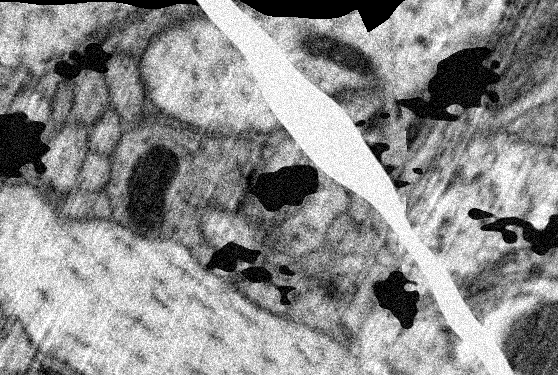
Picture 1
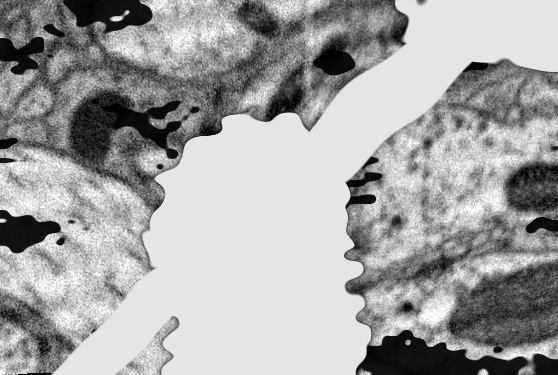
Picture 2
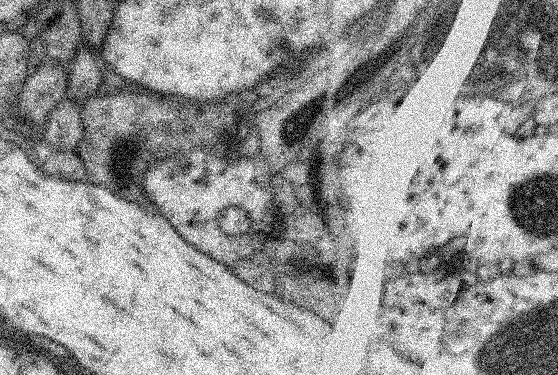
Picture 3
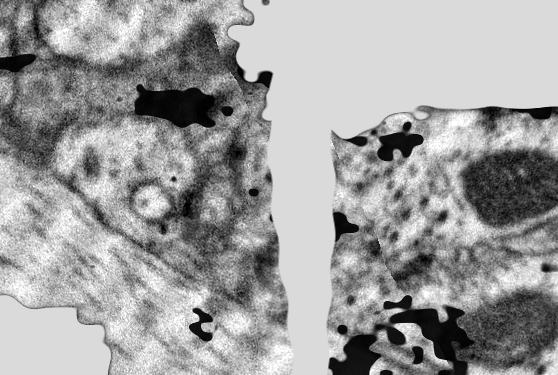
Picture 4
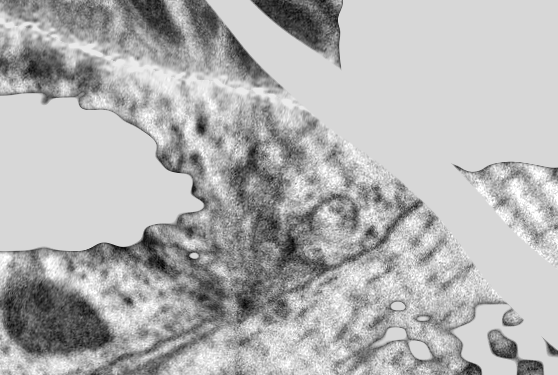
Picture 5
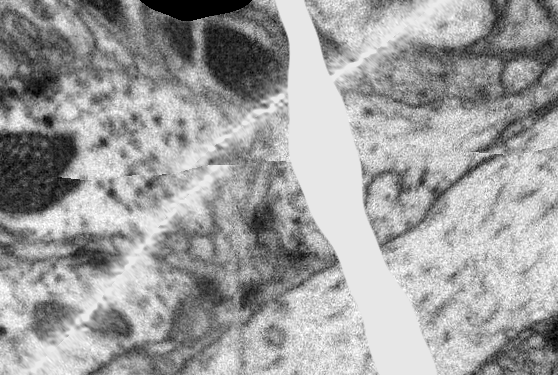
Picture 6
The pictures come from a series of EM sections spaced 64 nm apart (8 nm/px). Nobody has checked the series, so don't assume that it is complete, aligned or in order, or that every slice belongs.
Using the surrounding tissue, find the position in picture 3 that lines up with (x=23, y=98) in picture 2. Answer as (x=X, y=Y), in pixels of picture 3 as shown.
(x=51, y=136)

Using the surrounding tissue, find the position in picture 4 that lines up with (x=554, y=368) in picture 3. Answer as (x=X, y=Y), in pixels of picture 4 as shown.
(x=519, y=349)

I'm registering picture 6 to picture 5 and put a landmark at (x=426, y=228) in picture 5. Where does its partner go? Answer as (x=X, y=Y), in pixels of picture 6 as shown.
(x=467, y=204)

